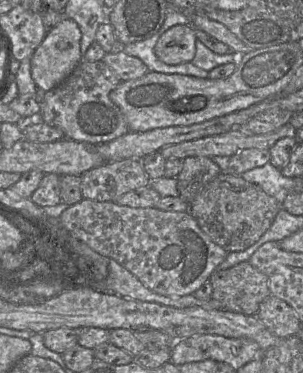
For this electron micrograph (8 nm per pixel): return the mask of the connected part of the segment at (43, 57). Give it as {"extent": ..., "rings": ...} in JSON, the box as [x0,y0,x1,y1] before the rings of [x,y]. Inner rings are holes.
{"extent":[30,18,83,91],"rings":[[[63,18],[43,39],[30,58],[31,75],[39,91],[61,84],[83,60],[78,24]]]}

